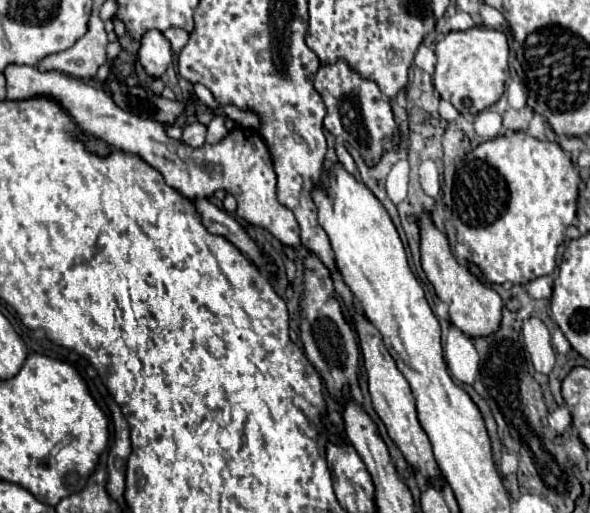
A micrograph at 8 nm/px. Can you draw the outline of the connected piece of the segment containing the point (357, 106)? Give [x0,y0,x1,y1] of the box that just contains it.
[314,59,396,165]

